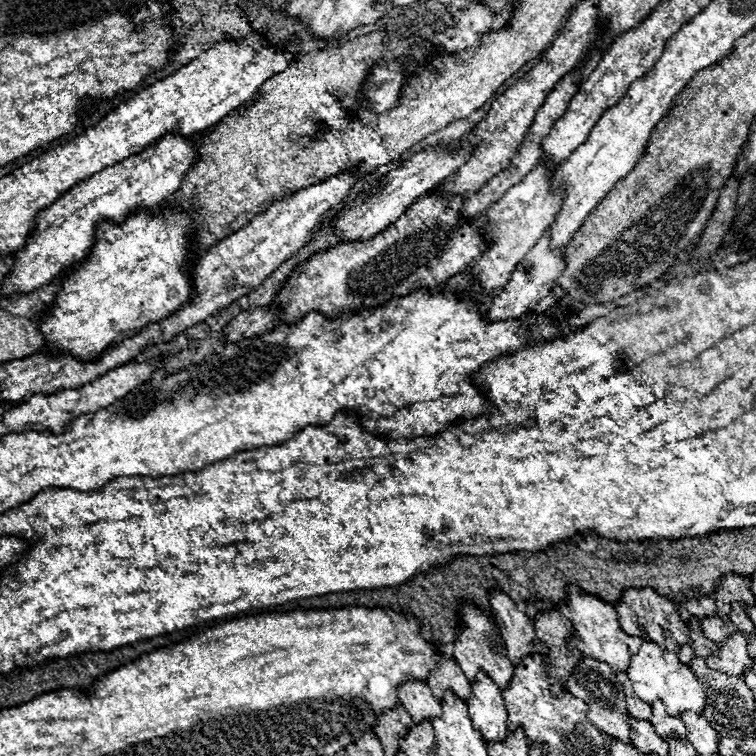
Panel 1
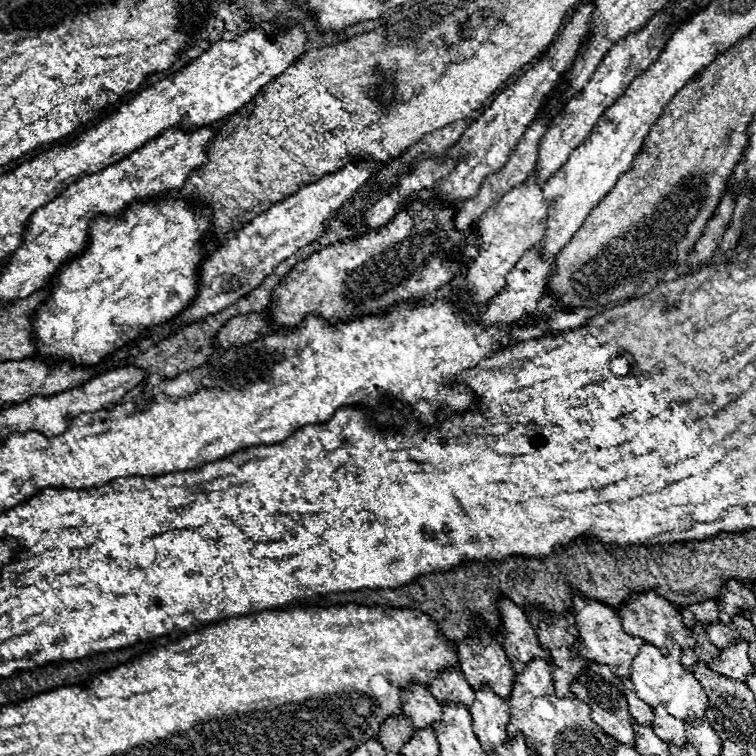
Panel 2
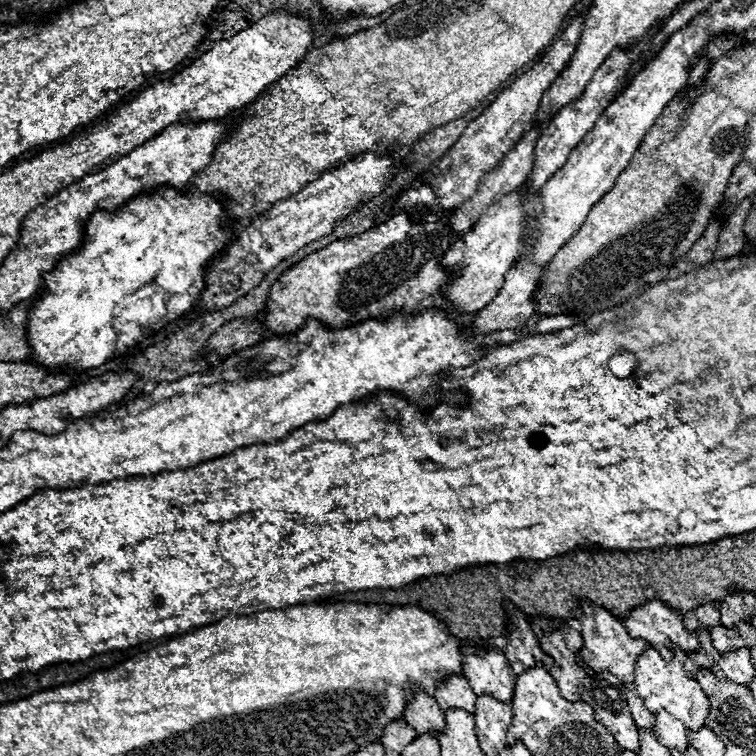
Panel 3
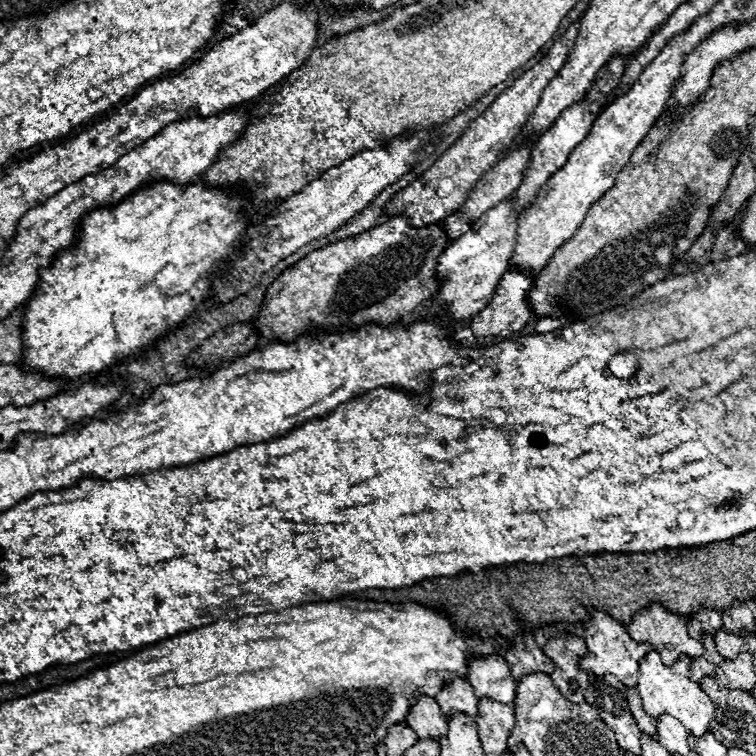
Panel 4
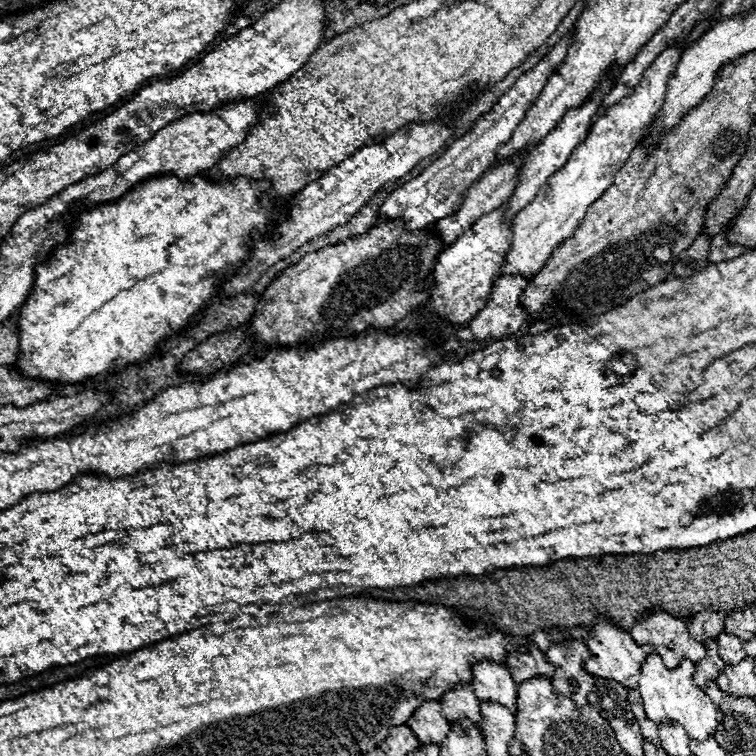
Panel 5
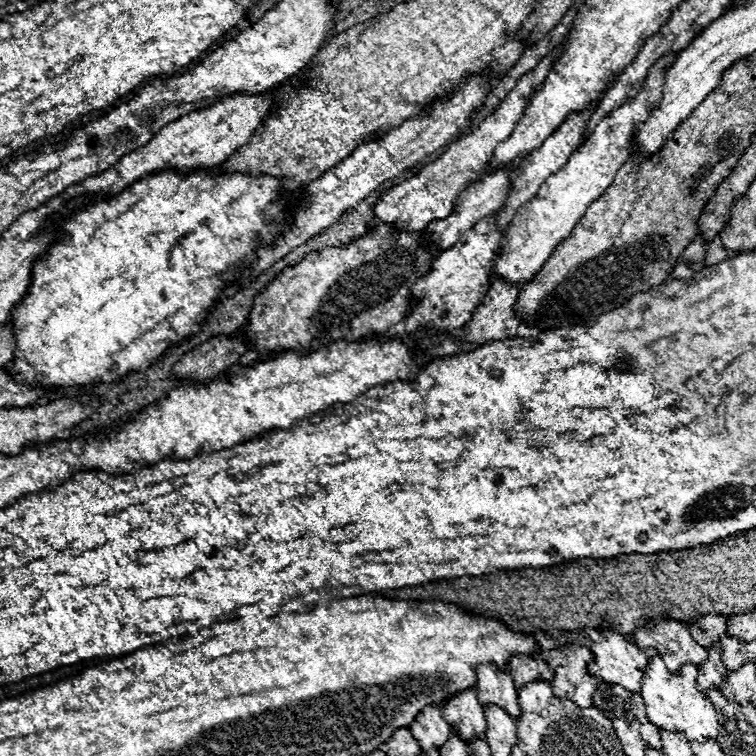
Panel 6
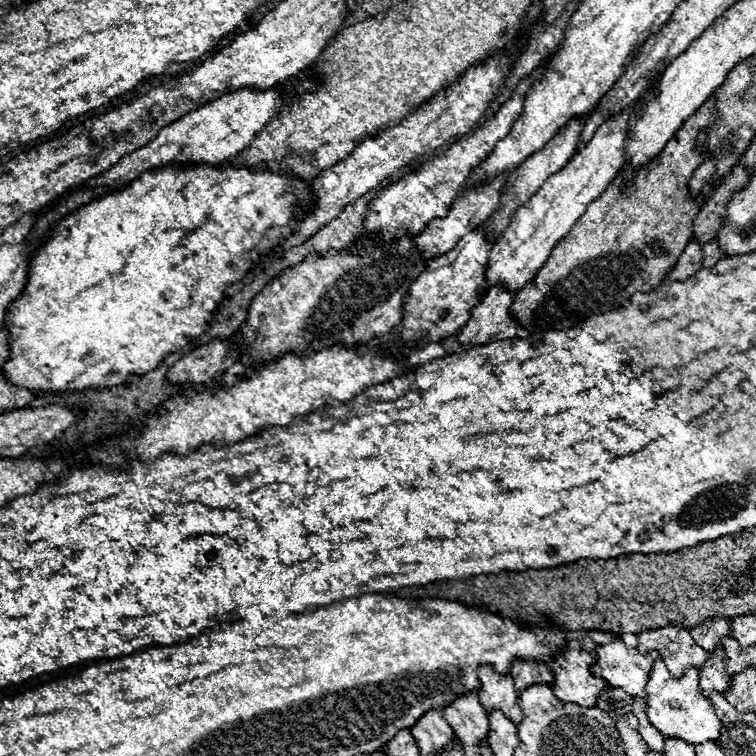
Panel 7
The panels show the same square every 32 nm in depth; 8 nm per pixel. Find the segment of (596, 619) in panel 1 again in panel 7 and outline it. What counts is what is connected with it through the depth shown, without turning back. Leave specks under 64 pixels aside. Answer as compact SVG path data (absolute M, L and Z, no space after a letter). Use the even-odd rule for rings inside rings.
M616 640L612 644L602 644L596 654L596 664L592 666L594 676L606 680L614 688L622 688L632 698L648 700L644 688L654 662L662 660L658 652L640 654L636 648L628 648L622 640Z

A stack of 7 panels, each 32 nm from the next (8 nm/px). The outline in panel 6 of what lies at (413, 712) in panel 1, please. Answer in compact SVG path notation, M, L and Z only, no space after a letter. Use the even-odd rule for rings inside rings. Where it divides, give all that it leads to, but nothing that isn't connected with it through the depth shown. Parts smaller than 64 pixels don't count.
M430 706L422 710L422 714L414 724L410 724L410 732L418 740L420 750L426 754L432 748L440 750L444 746L444 742L452 734L452 726L442 718L438 706Z

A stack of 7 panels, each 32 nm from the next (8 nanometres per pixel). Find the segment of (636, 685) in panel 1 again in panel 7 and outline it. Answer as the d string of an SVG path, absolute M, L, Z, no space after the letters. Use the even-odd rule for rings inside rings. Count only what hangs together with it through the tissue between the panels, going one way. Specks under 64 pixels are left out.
M664 662L654 664L654 674L650 674L650 680L646 684L648 694L648 720L654 728L660 730L662 736L674 736L688 744L704 744L704 742L718 742L722 722L716 718L716 712L708 698L702 696L700 688L700 674L696 668L688 668L686 676L676 680Z

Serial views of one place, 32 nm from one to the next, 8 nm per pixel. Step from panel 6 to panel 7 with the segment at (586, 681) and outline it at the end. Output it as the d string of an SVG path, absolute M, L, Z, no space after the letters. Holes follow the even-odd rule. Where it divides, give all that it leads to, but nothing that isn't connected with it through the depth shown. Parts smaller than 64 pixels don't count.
M566 650L560 658L556 658L554 662L548 662L550 670L554 672L556 684L554 684L554 696L562 702L572 702L584 708L594 708L598 702L600 692L606 688L604 680L594 678L592 674L592 666L594 666L594 658L586 652L586 650Z

